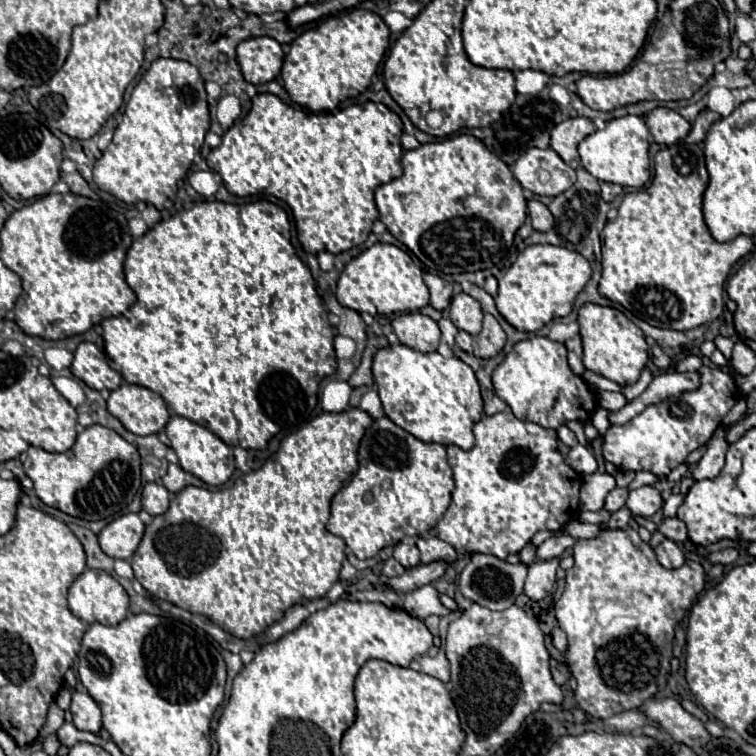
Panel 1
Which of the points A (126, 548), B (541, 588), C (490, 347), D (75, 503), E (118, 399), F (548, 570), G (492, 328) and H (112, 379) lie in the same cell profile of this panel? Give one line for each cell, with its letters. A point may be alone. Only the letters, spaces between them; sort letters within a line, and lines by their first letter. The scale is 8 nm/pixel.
A
B F
C G
D
E
H

